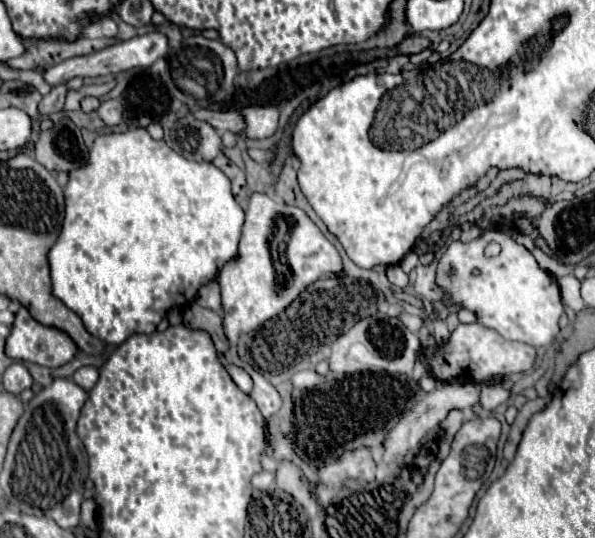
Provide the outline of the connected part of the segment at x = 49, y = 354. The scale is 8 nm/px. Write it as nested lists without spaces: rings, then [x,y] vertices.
[[[21,307],[11,327],[5,351],[9,351],[13,359],[31,361],[55,369],[73,361],[79,349],[65,331],[41,325],[29,315],[25,307]]]

